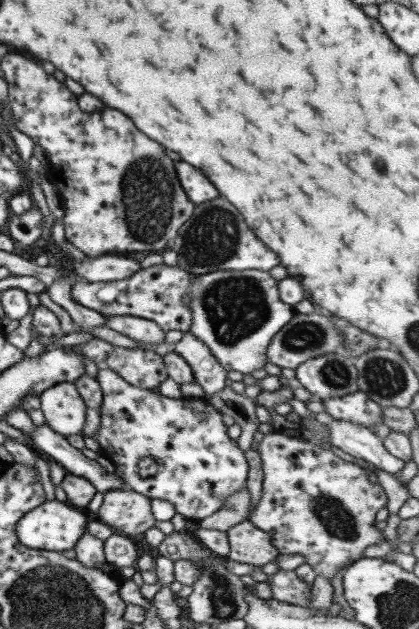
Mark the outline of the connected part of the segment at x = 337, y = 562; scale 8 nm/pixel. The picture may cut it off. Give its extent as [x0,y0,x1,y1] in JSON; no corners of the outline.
[247,432,388,580]

